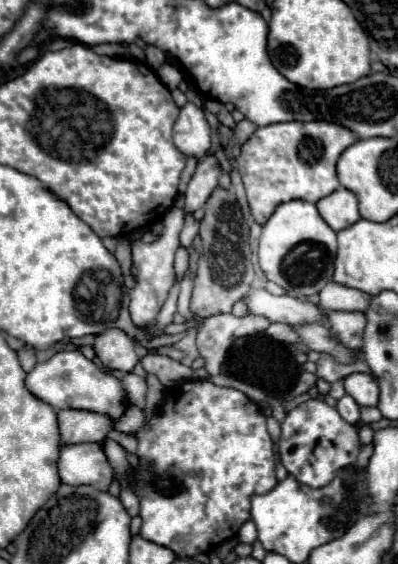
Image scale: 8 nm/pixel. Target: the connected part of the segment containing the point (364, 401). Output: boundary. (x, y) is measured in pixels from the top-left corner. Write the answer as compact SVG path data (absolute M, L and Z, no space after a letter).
M352 373L344 379L344 389L358 405L368 405L368 407L378 405L378 383L372 375Z

